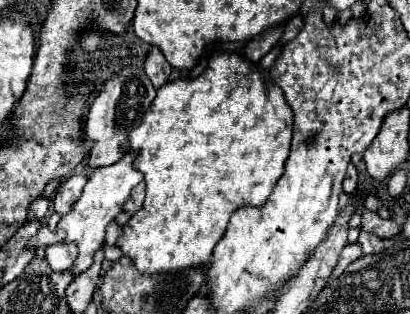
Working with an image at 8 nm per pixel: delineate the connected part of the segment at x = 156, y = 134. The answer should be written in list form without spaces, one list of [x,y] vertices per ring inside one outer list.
[[[215,53],[209,59],[207,69],[195,77],[195,79],[175,79],[175,81],[167,81],[159,91],[157,97],[153,99],[149,111],[145,113],[141,125],[131,131],[129,135],[129,153],[135,155],[135,169],[141,171],[145,175],[145,183],[147,183],[147,197],[145,203],[141,207],[141,211],[137,211],[125,225],[123,225],[123,237],[119,241],[119,249],[123,251],[123,255],[127,255],[133,265],[137,267],[139,273],[181,273],[187,269],[195,269],[195,267],[203,267],[209,263],[211,259],[211,251],[215,247],[215,243],[223,237],[227,223],[231,219],[231,215],[239,209],[239,207],[263,207],[263,203],[267,203],[267,197],[271,195],[279,175],[283,175],[283,163],[289,155],[289,145],[291,145],[291,129],[293,129],[293,115],[291,109],[287,109],[287,103],[283,99],[283,91],[279,91],[279,87],[275,87],[269,79],[267,79],[267,71],[259,73],[255,71],[253,63],[249,63],[245,57],[237,55],[237,53]]]

